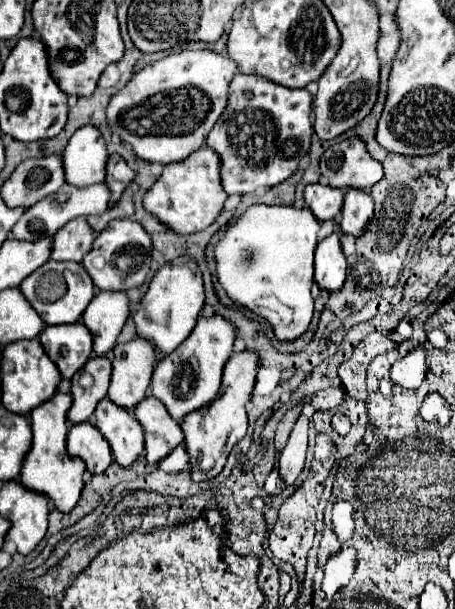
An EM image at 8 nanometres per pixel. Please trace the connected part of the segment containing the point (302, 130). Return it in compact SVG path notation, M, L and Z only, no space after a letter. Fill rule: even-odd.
M235 74L229 86L227 108L209 132L205 146L217 152L221 160L221 184L231 196L255 192L257 188L271 188L285 182L297 170L299 160L309 152L311 134L311 94L307 90L287 90L285 86L275 86L275 82L263 82L263 78Z

